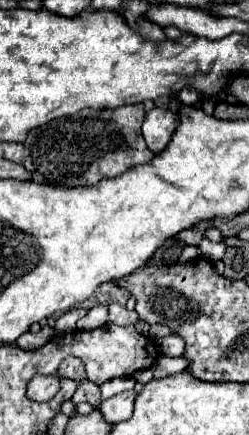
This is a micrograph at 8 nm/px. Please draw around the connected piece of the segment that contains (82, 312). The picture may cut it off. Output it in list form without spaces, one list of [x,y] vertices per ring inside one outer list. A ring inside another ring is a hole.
[[[72,308],[72,310],[68,310],[66,314],[62,314],[58,320],[56,320],[56,332],[72,332],[74,328],[76,328],[76,322],[82,318],[82,316],[86,316],[86,308]]]

